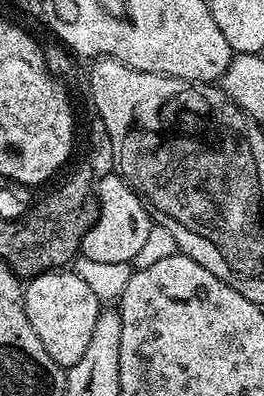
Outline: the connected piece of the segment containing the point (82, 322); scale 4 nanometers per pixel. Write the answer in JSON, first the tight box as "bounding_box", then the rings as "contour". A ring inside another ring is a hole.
{"bounding_box":[24,270,100,368],"contour":[[[51,270],[48,274],[41,274],[35,278],[29,279],[25,283],[24,293],[26,296],[26,315],[28,324],[32,324],[32,332],[40,336],[40,344],[44,344],[44,352],[56,360],[56,364],[63,368],[68,368],[84,356],[84,351],[88,348],[88,340],[92,340],[92,328],[96,328],[96,320],[100,303],[92,288],[80,280],[73,272],[63,272],[62,270]]]}

